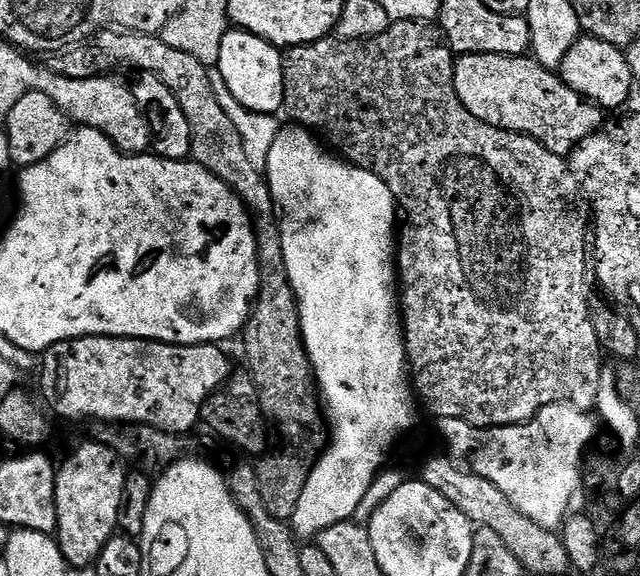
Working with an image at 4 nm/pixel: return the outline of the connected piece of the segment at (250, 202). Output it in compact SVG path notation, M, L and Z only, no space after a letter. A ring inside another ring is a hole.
M119 28L101 30L90 44L56 57L60 56L50 62L50 69L67 78L103 75L104 62L112 66L136 66L137 71L148 70L158 76L158 80L162 80L162 84L174 92L178 108L182 108L182 112L186 112L186 120L190 120L191 161L218 176L222 184L226 184L244 201L245 208L252 216L258 248L260 287L252 303L252 313L248 315L248 322L242 331L242 339L244 354L248 357L246 370L256 385L260 410L270 431L270 445L255 463L256 479L258 492L262 492L262 504L266 504L266 512L281 520L291 520L298 508L302 488L306 488L306 480L324 453L330 434L326 429L326 414L322 409L316 375L312 373L312 365L304 347L300 309L290 284L290 276L286 272L286 256L282 256L278 207L272 198L266 174L250 164L242 137L230 117L226 116L226 109L219 103L208 75L209 67L204 66L202 60L194 60L194 56L178 52L178 48L170 48L170 44L157 35L133 34L131 30Z

